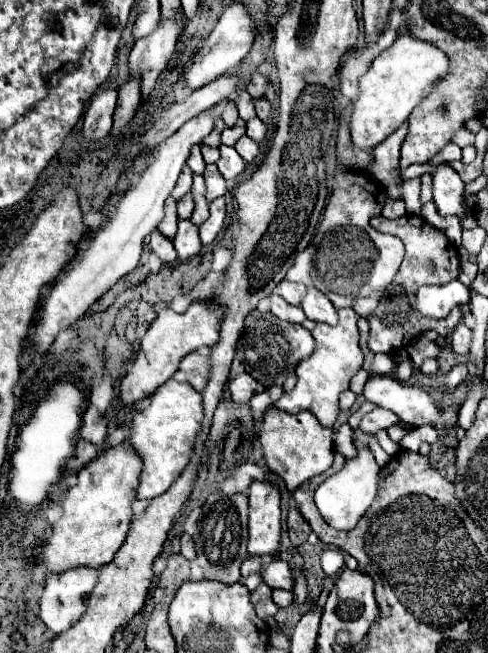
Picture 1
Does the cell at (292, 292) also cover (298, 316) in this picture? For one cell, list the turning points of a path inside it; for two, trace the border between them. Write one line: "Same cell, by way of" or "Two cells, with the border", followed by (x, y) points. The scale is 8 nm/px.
Two cells, with the border (277, 292), (277, 294), (280, 294), (288, 303), (300, 306)

